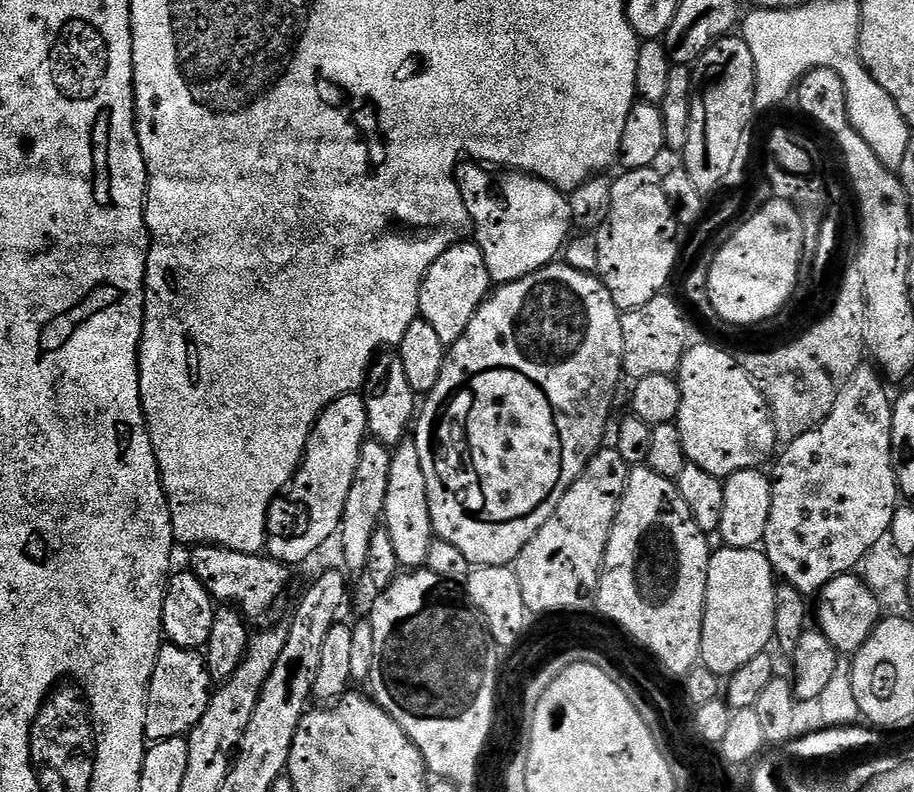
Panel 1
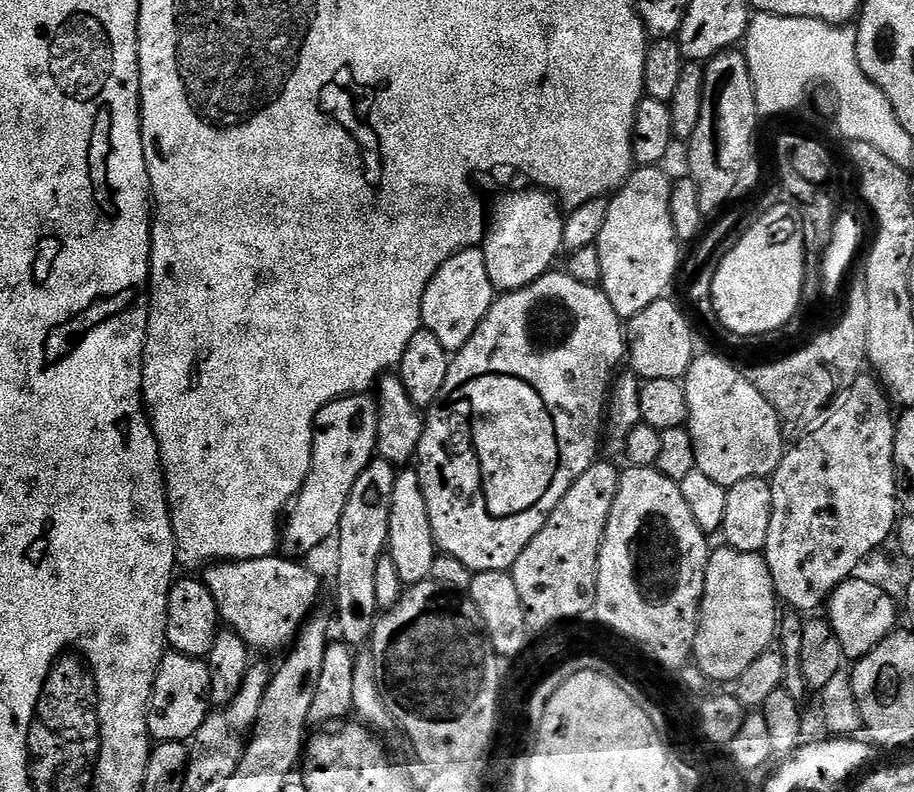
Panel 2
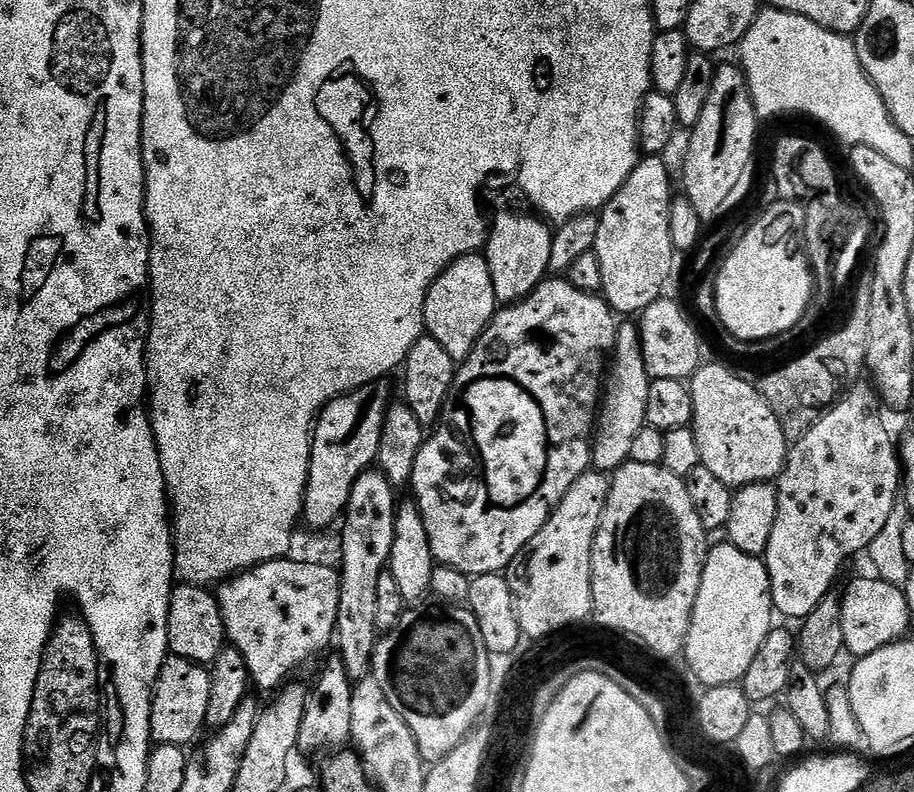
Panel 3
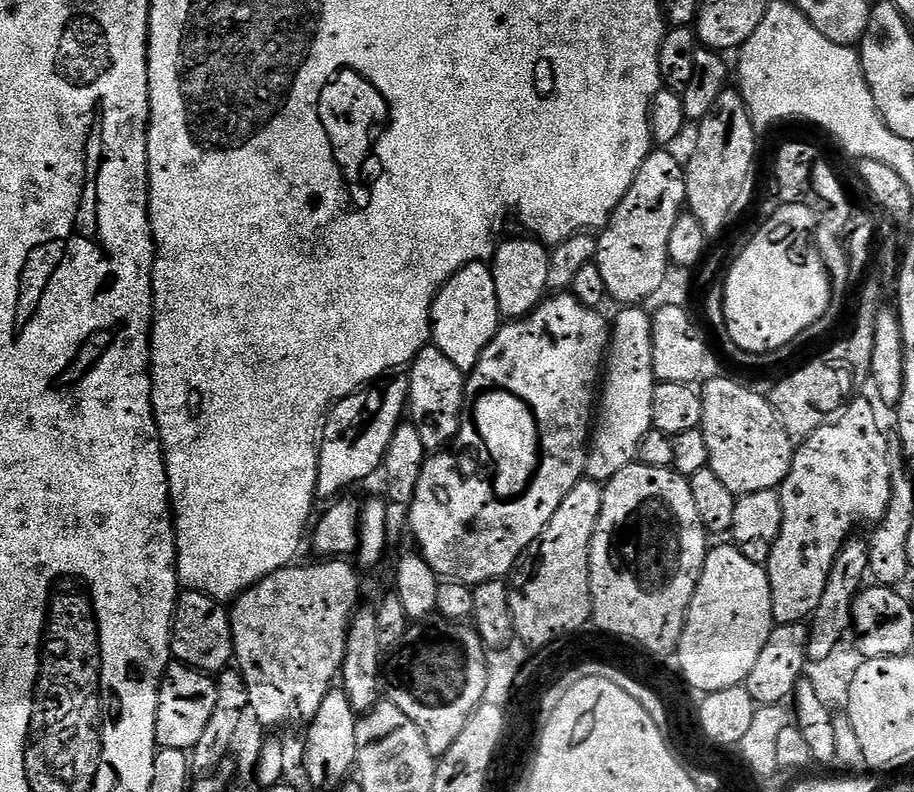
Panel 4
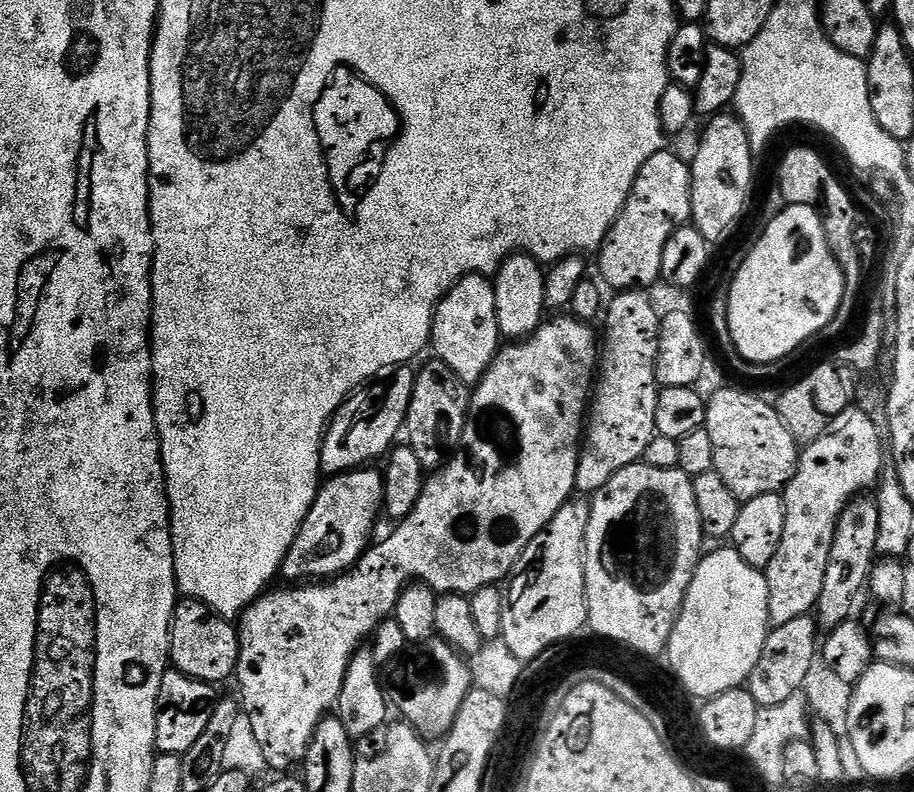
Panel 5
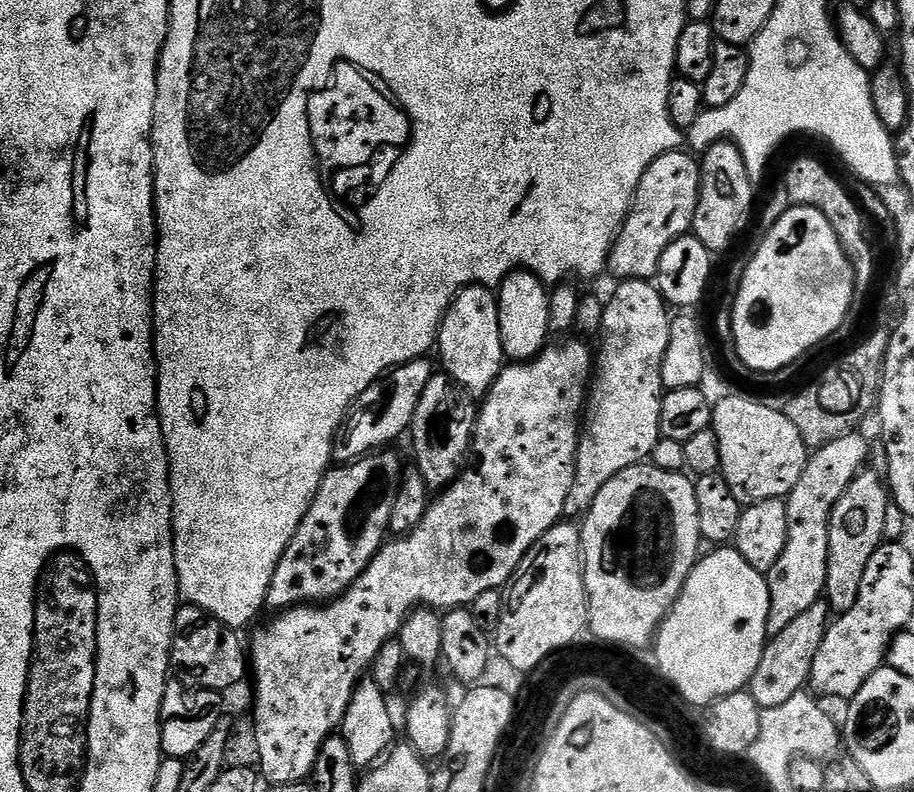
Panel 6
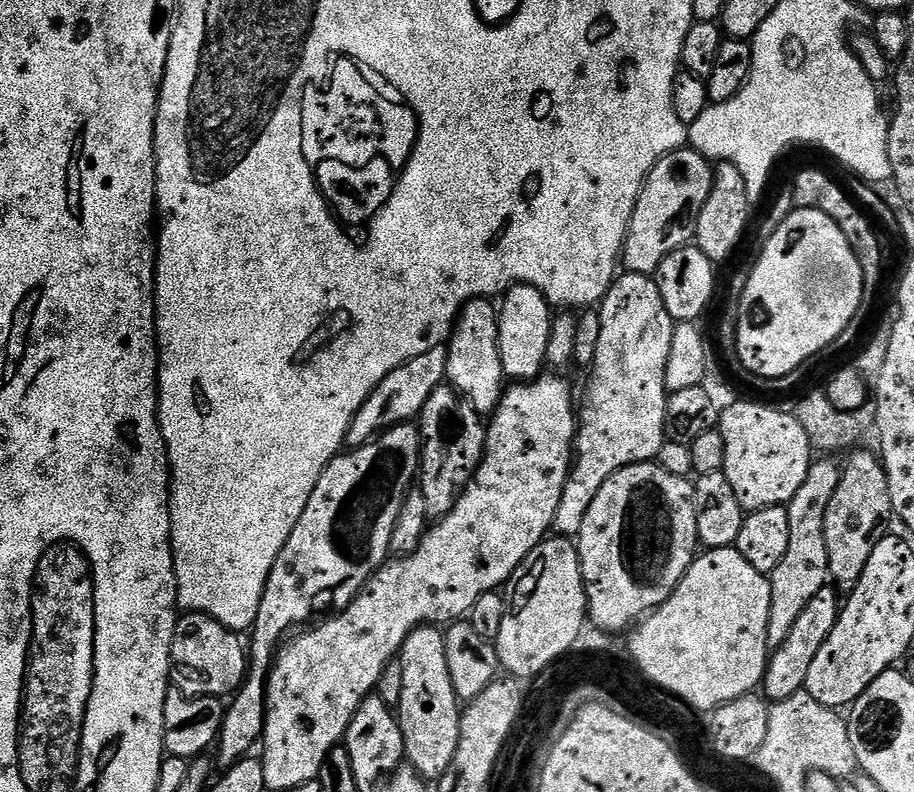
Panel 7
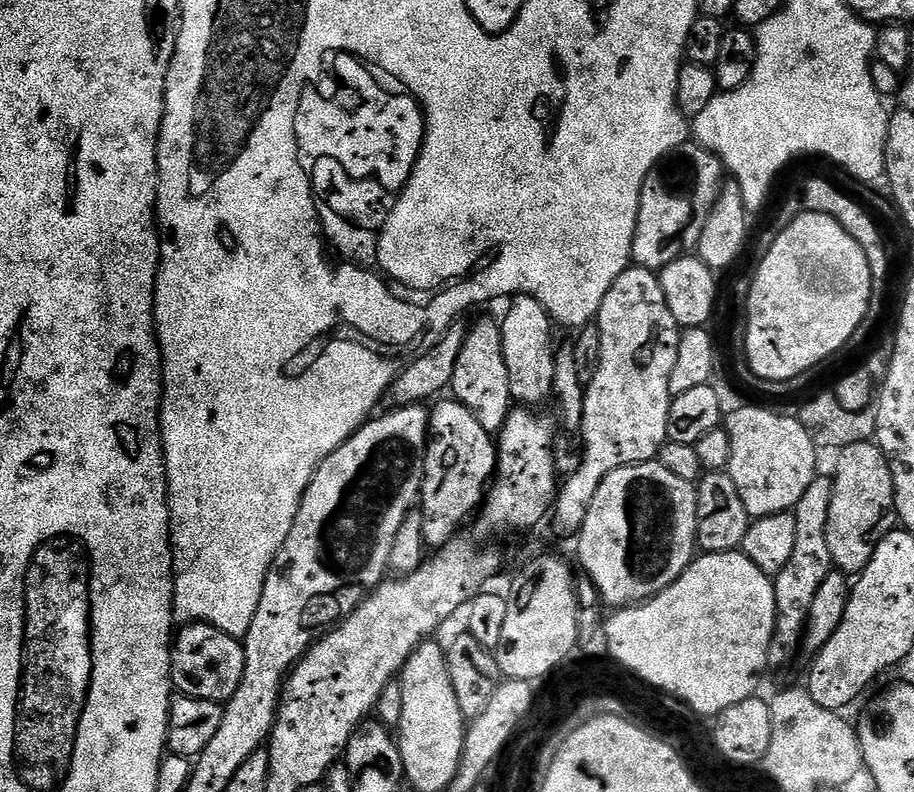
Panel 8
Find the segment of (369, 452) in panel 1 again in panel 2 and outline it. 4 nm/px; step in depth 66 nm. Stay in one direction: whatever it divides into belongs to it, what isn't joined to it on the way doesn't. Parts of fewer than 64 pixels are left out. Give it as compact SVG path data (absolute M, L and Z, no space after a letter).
M374 458L370 463L366 466L366 470L362 470L362 474L358 474L358 482L354 482L354 490L350 490L350 498L346 498L346 510L342 510L342 522L340 523L340 531L338 533L338 539L335 541L336 544L336 612L334 611L334 620L338 625L338 632L340 628L340 636L339 639L343 641L343 643L349 646L364 646L369 643L372 639L372 631L374 630L374 626L376 625L378 619L378 597L374 595L374 573L376 567L378 566L378 558L384 556L386 554L386 549L388 546L388 535L390 534L390 498L394 498L394 482L396 481L396 473L397 469L390 462L386 462L385 460L381 460L379 458Z

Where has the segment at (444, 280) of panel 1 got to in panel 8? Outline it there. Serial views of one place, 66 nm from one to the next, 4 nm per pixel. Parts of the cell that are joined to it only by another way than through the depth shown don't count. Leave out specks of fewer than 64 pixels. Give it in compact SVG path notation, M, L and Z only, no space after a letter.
M484 316L469 327L466 342L462 344L462 354L458 354L458 366L454 366L454 378L450 392L455 399L467 406L470 414L482 422L487 432L498 434L504 429L509 412L514 407L511 394L509 371L503 354L503 330L499 319Z

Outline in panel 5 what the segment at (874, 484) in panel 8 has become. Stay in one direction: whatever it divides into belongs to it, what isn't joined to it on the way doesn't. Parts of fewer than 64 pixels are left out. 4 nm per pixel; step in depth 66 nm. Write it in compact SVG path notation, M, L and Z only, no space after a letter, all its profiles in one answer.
M857 497L839 516L830 561L826 566L825 581L822 582L822 591L814 609L821 631L832 631L853 617L856 600L861 590L867 587L871 576L877 555L879 511L875 501L868 498Z

